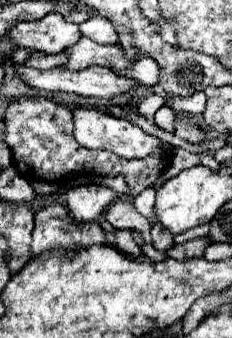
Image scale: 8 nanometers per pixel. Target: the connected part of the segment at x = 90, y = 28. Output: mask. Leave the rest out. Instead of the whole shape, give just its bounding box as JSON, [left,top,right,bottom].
[79,16,119,44]

